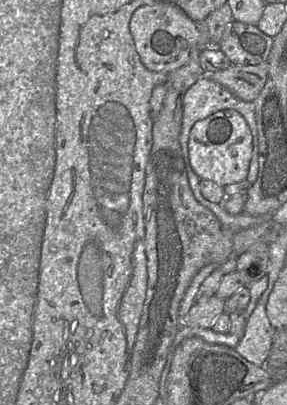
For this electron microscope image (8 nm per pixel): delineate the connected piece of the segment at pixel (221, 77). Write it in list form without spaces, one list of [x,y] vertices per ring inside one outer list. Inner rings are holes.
[[[268,62],[258,65],[230,65],[217,73],[207,74],[210,79],[229,90],[235,97],[253,102],[263,89],[269,73]]]

